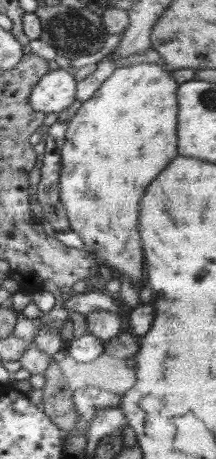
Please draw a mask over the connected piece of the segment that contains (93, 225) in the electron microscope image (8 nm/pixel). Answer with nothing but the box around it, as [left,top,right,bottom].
[59,62,179,287]

